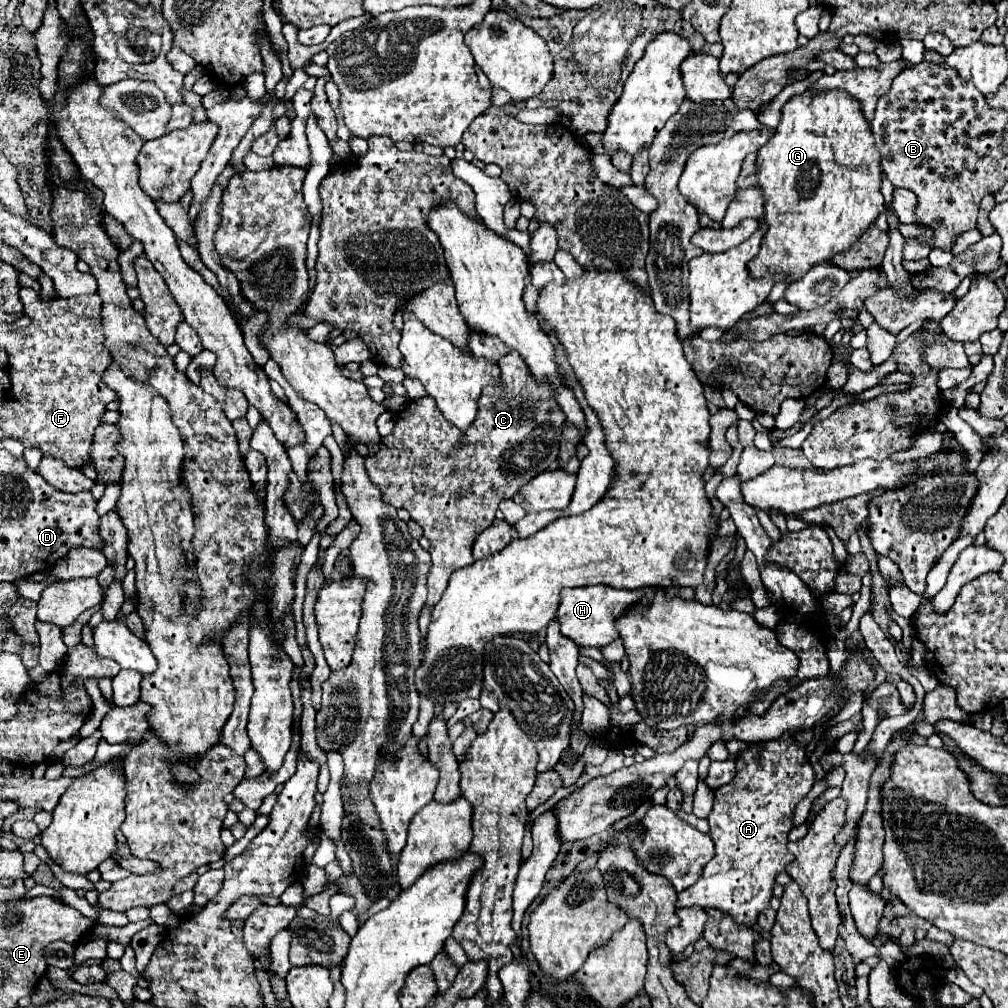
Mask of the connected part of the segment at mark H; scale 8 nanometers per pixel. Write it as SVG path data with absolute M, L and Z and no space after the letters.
M592 585L592 587L568 587L560 593L560 607L556 611L556 619L560 623L560 633L572 639L578 647L604 647L610 641L618 639L618 631L614 627L614 619L622 615L630 605L640 601L644 589L628 591L614 589L608 585Z

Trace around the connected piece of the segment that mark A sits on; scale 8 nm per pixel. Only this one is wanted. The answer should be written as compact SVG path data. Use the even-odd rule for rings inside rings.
M784 733L778 741L768 743L752 743L748 751L744 751L736 759L736 777L716 789L716 801L712 813L708 815L710 831L708 835L714 841L716 855L704 867L702 877L690 887L678 893L676 907L714 907L722 913L730 915L736 925L754 927L758 923L758 915L770 905L772 889L776 885L778 873L786 871L786 865L794 859L794 855L786 849L788 831L792 829L792 811L798 801L812 789L814 785L814 769L806 757L806 745L798 745L794 735Z

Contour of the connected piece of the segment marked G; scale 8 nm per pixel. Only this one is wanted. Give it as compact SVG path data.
M826 91L826 93L818 93L818 95L794 95L784 107L782 107L782 119L778 123L778 127L772 131L770 141L758 149L758 159L756 159L756 187L762 189L764 195L764 221L766 221L766 231L762 237L762 245L758 255L748 263L748 273L754 279L766 277L766 273L772 275L782 275L788 283L794 283L798 279L802 279L808 269L812 265L820 265L820 263L828 263L834 255L844 253L846 249L850 249L854 243L858 243L858 237L862 237L862 233L870 227L870 223L874 223L878 219L880 213L886 211L882 193L880 193L880 175L882 175L882 167L880 167L880 153L874 145L874 137L870 133L870 125L868 121L862 117L862 109L858 105L858 101L854 101L854 97L850 97L848 93L842 91Z

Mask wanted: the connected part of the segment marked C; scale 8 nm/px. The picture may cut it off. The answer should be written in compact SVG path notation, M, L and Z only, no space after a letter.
M510 351L498 361L500 367L500 385L486 387L480 395L480 409L474 423L480 423L480 441L462 443L462 433L454 429L442 413L438 413L432 397L422 397L410 401L404 411L396 415L396 423L390 435L384 437L384 445L376 455L366 457L366 471L370 471L370 481L374 481L382 491L382 501L392 507L406 507L410 517L424 529L424 537L430 539L432 569L428 573L428 601L426 605L434 607L442 597L452 571L474 563L472 545L476 537L494 523L498 505L502 499L514 497L514 493L534 479L538 473L546 471L558 457L558 443L564 425L564 413L556 405L550 389L546 385L534 383L528 373L528 367L518 357L516 351Z

